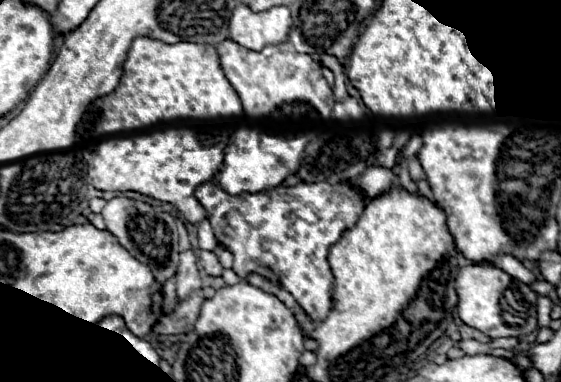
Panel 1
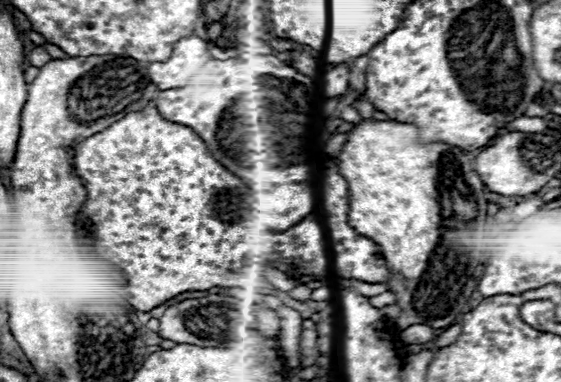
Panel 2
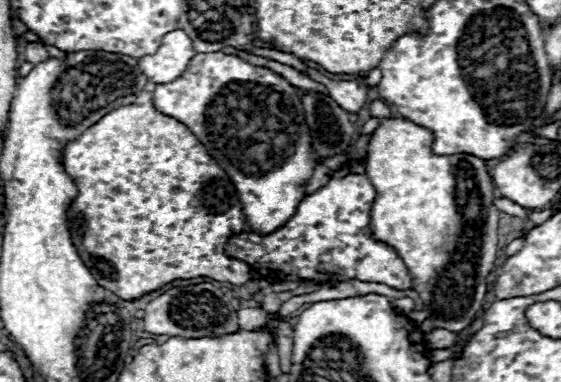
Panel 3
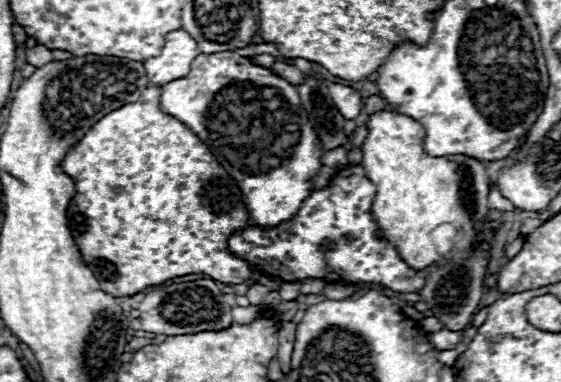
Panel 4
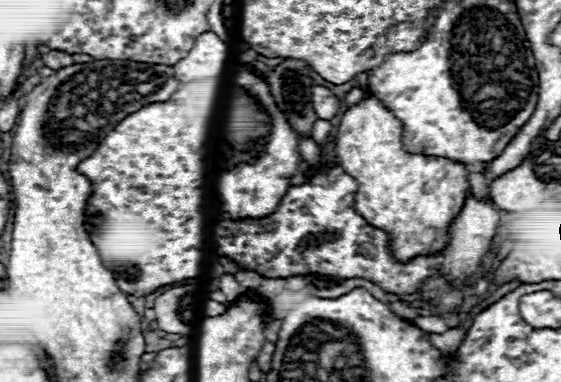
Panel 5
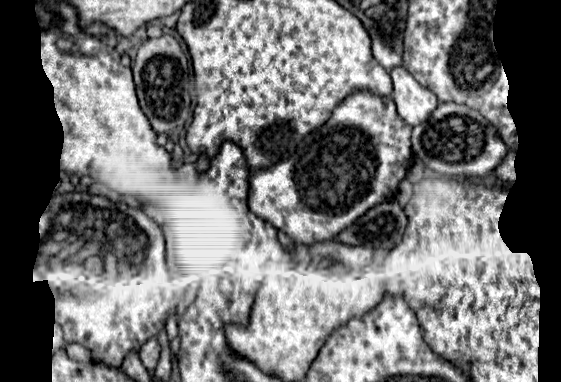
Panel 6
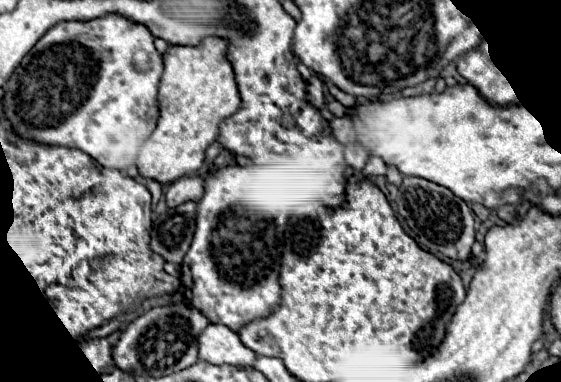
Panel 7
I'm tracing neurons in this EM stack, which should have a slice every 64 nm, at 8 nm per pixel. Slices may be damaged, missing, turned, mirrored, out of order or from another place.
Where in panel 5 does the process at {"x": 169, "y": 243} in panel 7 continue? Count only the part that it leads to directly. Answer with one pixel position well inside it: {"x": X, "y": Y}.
{"x": 292, "y": 86}

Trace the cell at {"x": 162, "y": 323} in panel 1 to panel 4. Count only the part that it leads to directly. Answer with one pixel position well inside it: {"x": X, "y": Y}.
{"x": 288, "y": 331}

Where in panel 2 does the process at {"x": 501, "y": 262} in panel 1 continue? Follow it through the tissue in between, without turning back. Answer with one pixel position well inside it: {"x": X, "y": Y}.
{"x": 523, "y": 125}

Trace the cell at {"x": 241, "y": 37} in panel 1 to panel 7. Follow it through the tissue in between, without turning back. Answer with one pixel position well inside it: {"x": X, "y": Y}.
{"x": 219, "y": 344}

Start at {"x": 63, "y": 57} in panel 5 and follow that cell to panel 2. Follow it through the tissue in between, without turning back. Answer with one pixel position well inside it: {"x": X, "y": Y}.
{"x": 39, "y": 56}

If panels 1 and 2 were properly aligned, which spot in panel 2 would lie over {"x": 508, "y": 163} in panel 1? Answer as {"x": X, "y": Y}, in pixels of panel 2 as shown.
{"x": 462, "y": 56}

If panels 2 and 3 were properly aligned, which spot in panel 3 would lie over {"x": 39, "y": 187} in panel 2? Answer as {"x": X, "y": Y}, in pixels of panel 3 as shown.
{"x": 30, "y": 180}

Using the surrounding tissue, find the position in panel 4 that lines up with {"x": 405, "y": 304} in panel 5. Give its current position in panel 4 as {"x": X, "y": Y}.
{"x": 417, "y": 305}

